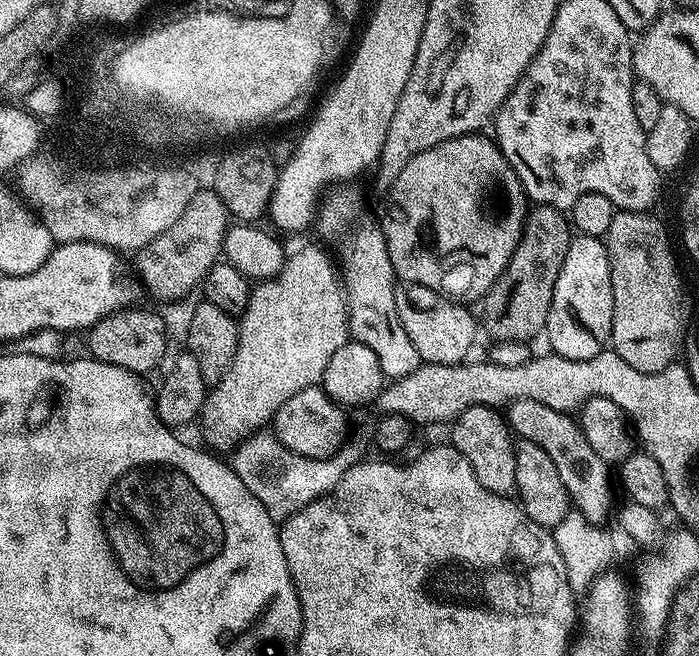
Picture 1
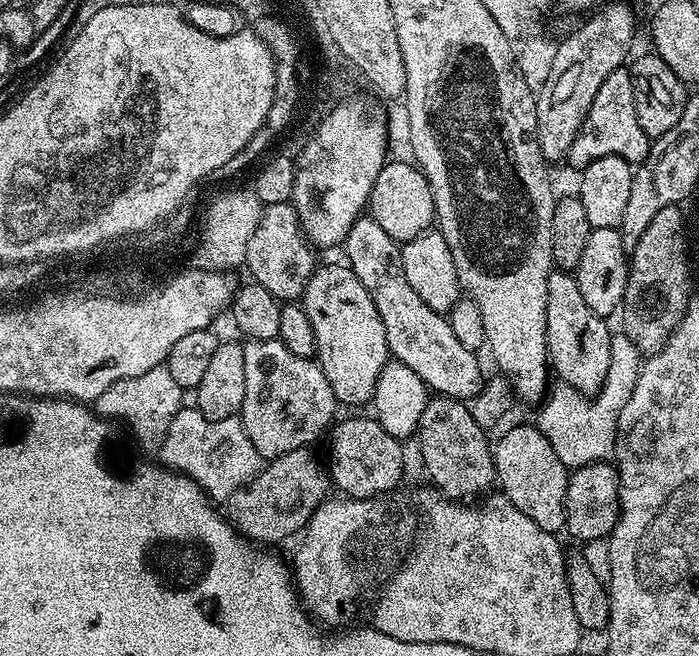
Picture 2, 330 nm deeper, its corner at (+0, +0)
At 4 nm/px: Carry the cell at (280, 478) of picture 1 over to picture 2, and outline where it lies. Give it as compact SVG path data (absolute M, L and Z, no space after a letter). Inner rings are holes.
M195 406L181 407L174 414L158 451L159 463L188 476L213 502L227 502L246 482L250 482L264 467L265 457L254 450L254 442L244 429L239 415L221 420L207 420Z

